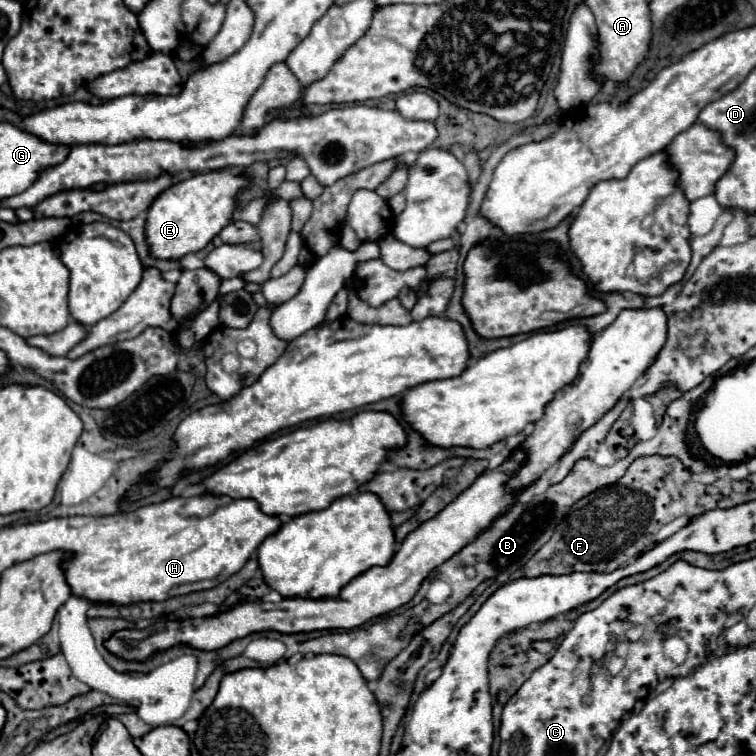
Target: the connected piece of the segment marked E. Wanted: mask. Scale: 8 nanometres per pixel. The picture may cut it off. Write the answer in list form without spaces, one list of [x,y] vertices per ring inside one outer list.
[[[230,170],[196,174],[172,184],[152,202],[148,210],[144,234],[150,256],[156,260],[178,260],[202,250],[232,220],[238,190],[248,184],[250,178],[246,174],[234,174]]]

